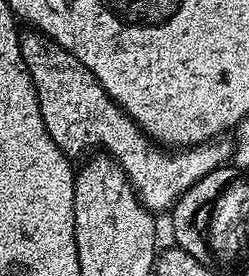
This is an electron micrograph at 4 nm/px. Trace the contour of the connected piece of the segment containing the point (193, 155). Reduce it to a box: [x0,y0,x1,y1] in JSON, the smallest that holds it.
[20,32,233,215]

